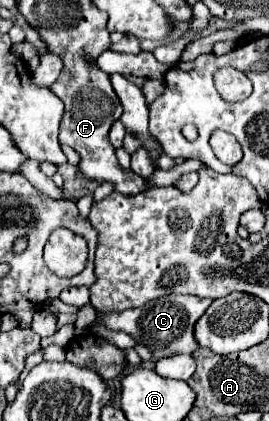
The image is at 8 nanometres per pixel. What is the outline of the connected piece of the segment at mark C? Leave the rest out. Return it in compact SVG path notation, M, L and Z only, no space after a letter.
M164 295L158 301L150 301L138 309L126 309L122 313L104 313L98 323L114 331L124 331L132 335L140 345L148 347L156 359L172 357L178 353L192 353L198 343L194 341L194 323L208 309L210 299L198 299L194 295Z

